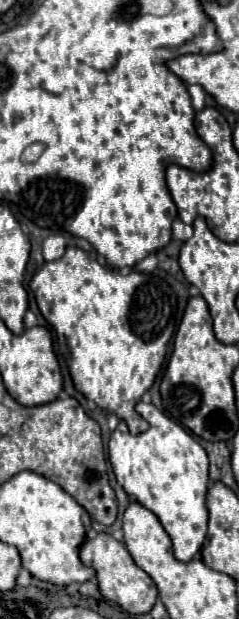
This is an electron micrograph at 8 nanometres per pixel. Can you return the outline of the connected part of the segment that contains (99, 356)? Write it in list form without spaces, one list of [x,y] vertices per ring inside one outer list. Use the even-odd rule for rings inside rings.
[[[67,248],[67,252],[59,260],[45,262],[45,266],[31,278],[29,288],[35,294],[43,318],[55,330],[59,349],[66,357],[75,388],[87,400],[93,400],[101,410],[125,420],[131,434],[139,434],[149,429],[148,422],[135,412],[135,404],[141,400],[143,392],[147,392],[155,382],[155,376],[167,354],[167,344],[183,316],[183,308],[177,302],[177,296],[173,294],[169,284],[155,274],[131,272],[127,276],[121,276],[91,260],[81,248]]]

